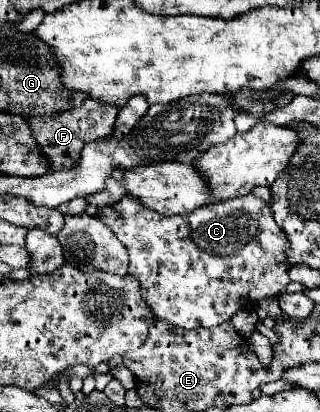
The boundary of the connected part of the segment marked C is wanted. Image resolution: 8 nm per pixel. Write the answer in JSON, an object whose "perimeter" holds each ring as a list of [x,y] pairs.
{"perimeter":[[[253,193],[249,195],[243,195],[239,199],[229,199],[227,203],[215,203],[215,207],[199,207],[195,209],[193,213],[189,215],[173,215],[173,217],[165,217],[165,215],[155,215],[153,211],[147,211],[145,207],[139,207],[139,203],[135,203],[135,199],[127,199],[123,197],[121,201],[113,203],[113,205],[105,205],[105,207],[99,207],[97,211],[97,219],[103,221],[105,225],[109,225],[113,229],[113,233],[117,235],[117,239],[127,247],[127,253],[129,253],[129,275],[139,281],[141,285],[141,297],[145,299],[145,303],[149,305],[149,309],[153,311],[153,315],[157,319],[163,319],[175,327],[181,327],[181,329],[199,329],[199,327],[215,327],[219,323],[227,323],[239,309],[249,309],[251,305],[255,305],[259,299],[265,299],[265,297],[277,297],[277,295],[283,295],[285,293],[285,287],[291,283],[289,275],[287,275],[287,269],[289,269],[289,263],[287,263],[287,237],[283,235],[283,231],[279,231],[277,223],[273,221],[273,215],[271,215],[271,207],[267,201],[255,197]]]}

